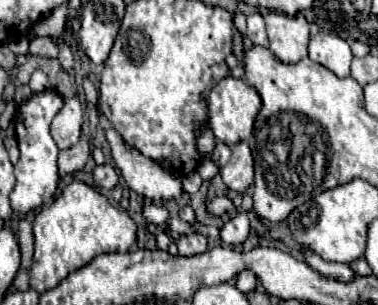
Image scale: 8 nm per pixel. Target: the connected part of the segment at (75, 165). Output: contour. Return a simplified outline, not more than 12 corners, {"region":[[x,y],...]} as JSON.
{"region":[[81,138],[59,152],[59,176],[83,170],[91,146]]}

